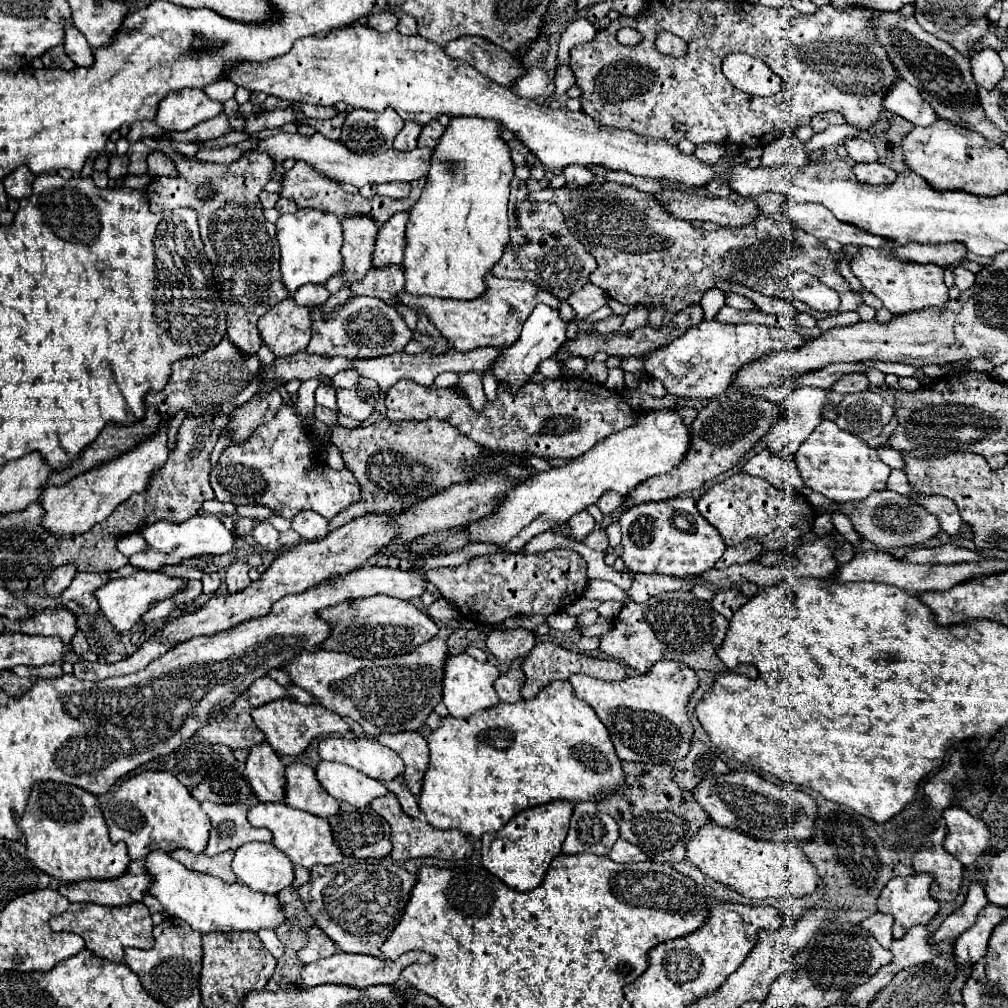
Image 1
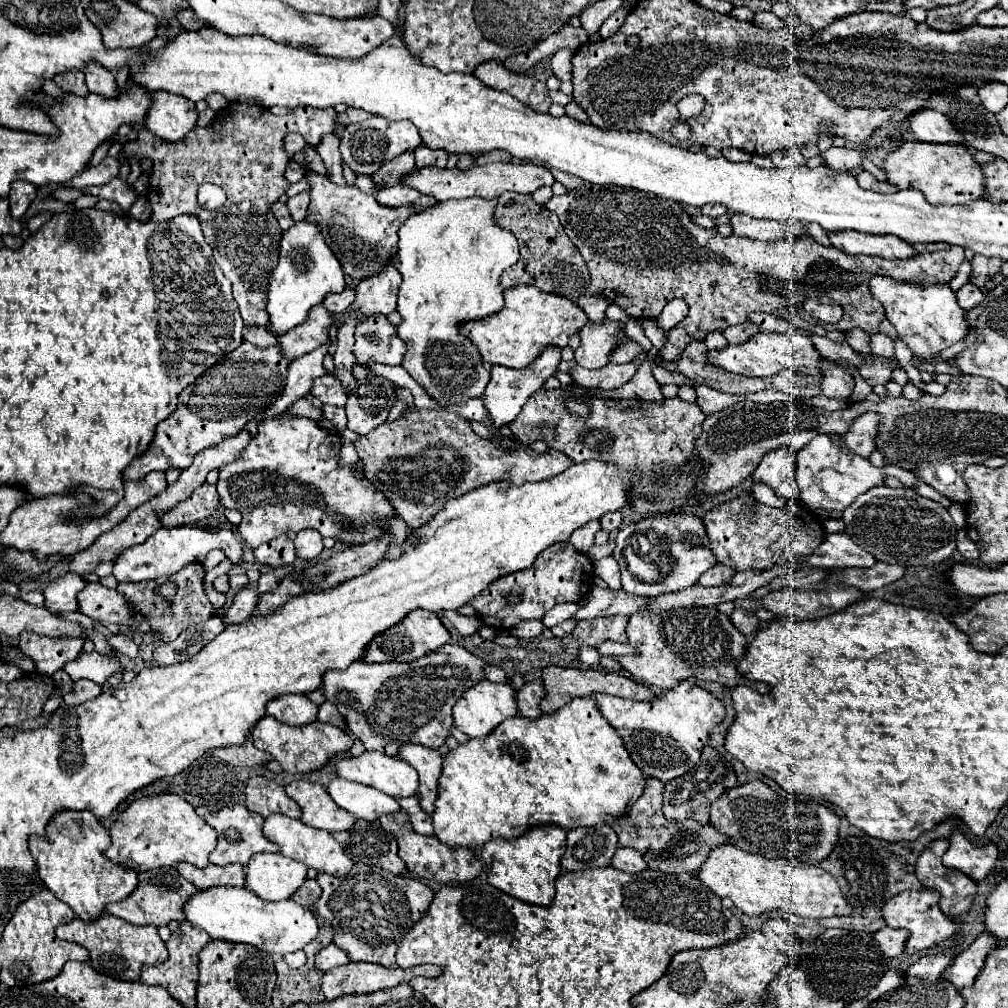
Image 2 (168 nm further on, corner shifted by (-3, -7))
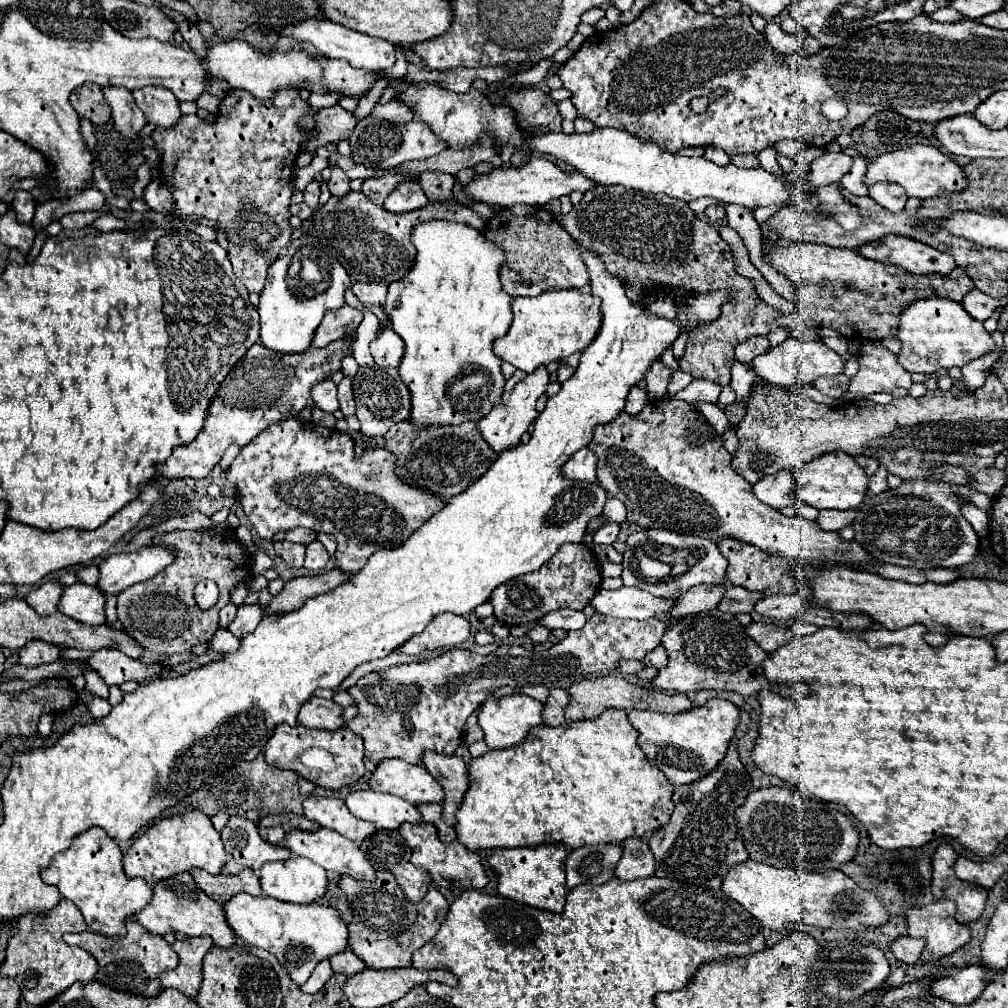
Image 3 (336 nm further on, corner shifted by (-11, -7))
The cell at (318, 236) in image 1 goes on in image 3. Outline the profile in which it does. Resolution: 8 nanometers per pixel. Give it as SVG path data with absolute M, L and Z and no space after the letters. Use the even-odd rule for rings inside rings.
M309 235L295 237L289 243L287 253L281 255L271 265L267 281L265 281L265 289L261 293L261 301L259 301L259 309L257 309L257 313L261 317L261 343L267 349L273 349L273 351L279 351L279 353L301 353L301 351L309 349L313 333L323 319L323 313L329 311L329 309L339 309L345 303L345 291L351 285L349 275L341 267L341 263L331 261L331 285L323 293L317 293L315 297L295 295L287 285L287 267L291 265L291 257L299 251L299 247L307 245L307 243L309 243Z

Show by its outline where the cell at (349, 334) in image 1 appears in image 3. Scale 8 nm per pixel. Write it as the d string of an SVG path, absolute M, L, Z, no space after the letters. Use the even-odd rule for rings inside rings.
M383 327L377 337L371 341L371 355L379 367L399 367L399 359L403 359L403 339L391 331L391 327Z

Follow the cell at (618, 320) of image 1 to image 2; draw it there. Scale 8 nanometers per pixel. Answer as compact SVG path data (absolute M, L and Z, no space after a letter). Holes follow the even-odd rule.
M583 294L577 301L579 307L585 311L589 320L602 323L605 318L605 311L610 302L600 295Z

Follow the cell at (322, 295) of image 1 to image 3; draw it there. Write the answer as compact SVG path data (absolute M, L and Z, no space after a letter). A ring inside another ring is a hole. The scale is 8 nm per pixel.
M353 283L353 295L365 305L383 305L387 295L387 285L383 283Z

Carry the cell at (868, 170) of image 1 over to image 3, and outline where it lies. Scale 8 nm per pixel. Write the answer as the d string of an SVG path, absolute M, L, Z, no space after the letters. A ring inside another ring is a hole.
M880 182L873 183L871 187L867 187L869 197L873 201L877 201L881 207L889 209L891 213L899 213L905 207L905 201L909 199L905 189L899 187L899 183Z

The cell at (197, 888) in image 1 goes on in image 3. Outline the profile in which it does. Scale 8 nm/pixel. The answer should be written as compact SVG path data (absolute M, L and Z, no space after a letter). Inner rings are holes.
M241 893L233 895L233 899L223 905L223 911L227 925L233 929L237 941L243 945L273 951L273 955L289 965L291 979L297 985L303 985L309 979L313 967L321 959L347 949L347 927L339 919L339 913L327 905L285 903L271 897L253 897Z

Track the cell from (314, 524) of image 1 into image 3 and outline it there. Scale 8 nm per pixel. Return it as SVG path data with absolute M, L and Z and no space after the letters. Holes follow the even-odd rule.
M311 541L307 545L307 553L305 553L305 569L311 569L311 571L321 571L325 569L329 561L329 555L323 547L321 541Z

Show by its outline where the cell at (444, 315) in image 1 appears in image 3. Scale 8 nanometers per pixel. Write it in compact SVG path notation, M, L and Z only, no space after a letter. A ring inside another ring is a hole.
M565 289L565 291L545 291L543 295L537 297L515 297L512 302L512 311L515 319L512 320L507 335L499 337L493 347L495 347L495 355L511 365L515 365L517 369L531 373L535 371L539 365L547 365L551 361L559 361L569 357L575 351L583 351L595 337L595 333L599 331L601 325L601 311L599 311L599 297L593 295L585 295L577 289Z

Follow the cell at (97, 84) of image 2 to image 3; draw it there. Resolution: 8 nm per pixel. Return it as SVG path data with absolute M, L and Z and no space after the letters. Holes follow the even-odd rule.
M103 87L103 95L113 111L115 129L121 131L125 137L133 139L147 123L143 111L139 111L139 107L137 107L133 95L123 87Z

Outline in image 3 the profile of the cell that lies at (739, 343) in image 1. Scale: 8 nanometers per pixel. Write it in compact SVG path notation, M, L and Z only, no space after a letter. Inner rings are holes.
M795 337L785 339L777 347L771 347L767 353L757 355L751 361L751 369L755 371L755 375L759 375L767 383L775 383L775 385L807 385L823 375L839 375L843 371L843 367L845 367L845 361L833 349L829 349L825 343L801 341Z

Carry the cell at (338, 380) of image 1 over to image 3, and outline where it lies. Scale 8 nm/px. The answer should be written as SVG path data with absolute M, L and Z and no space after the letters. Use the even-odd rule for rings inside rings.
M325 379L325 383L315 383L315 387L311 389L311 395L319 409L323 409L327 413L333 413L339 409L337 385L333 383L333 379Z

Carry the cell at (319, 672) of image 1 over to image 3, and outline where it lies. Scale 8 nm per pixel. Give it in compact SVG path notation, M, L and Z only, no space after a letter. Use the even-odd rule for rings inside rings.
M595 613L583 629L567 631L567 637L553 645L549 653L501 645L495 653L483 657L455 647L421 663L393 665L387 671L373 671L361 677L357 685L347 689L359 709L359 715L349 725L351 731L365 739L365 757L373 763L399 757L419 765L425 751L453 755L461 743L467 717L501 685L523 687L543 683L567 689L581 677L615 671L619 659L643 659L659 645L663 631L665 627L659 619L615 619Z

